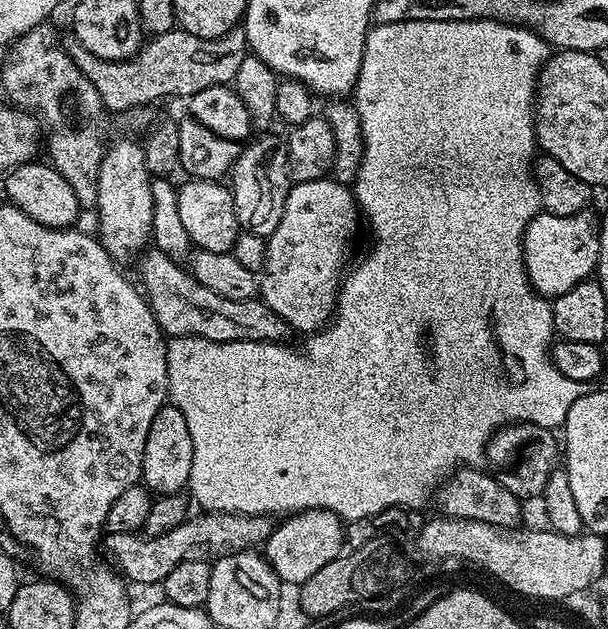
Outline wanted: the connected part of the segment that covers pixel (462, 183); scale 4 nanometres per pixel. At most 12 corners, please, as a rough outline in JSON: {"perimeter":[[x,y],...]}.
{"perimeter":[[366,33],[370,252],[166,340],[203,512],[422,509],[583,384],[534,343],[551,48]]}

